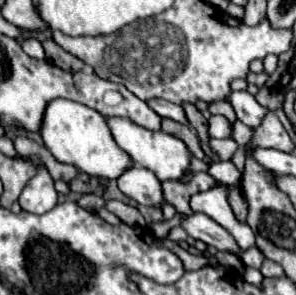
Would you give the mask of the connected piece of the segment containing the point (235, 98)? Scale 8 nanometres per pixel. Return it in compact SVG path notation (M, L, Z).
M243 90L243 92L229 92L227 102L233 106L237 118L239 118L243 124L251 126L251 128L255 128L255 124L259 124L259 120L267 114L267 108L259 106L259 104L255 102L255 98L253 98L251 94L247 94L245 90Z

